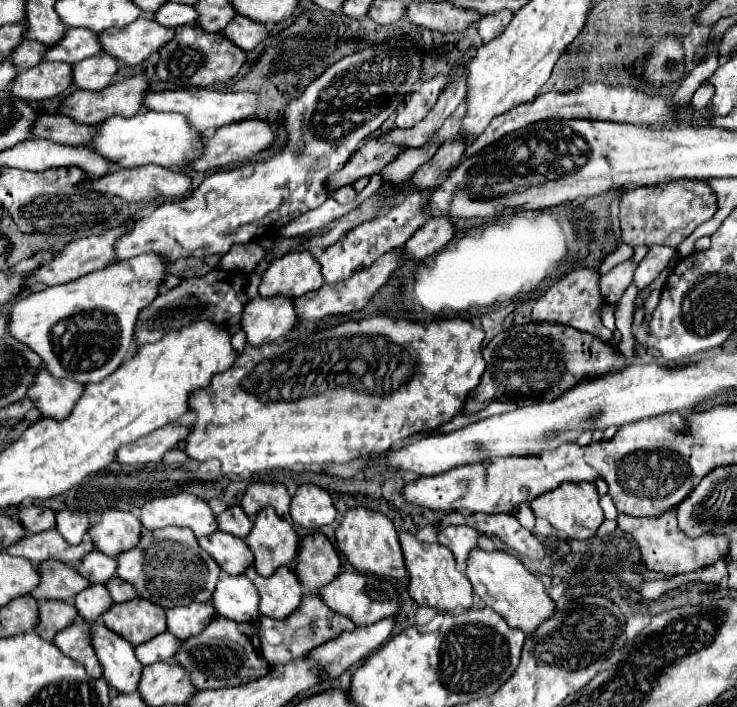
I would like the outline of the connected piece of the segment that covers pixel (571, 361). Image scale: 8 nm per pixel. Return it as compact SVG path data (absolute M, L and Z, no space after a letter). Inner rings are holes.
M540 323L540 325L516 325L500 335L496 335L486 347L484 347L484 361L486 361L486 371L484 371L484 381L478 385L478 389L466 399L466 405L462 409L464 415L472 415L484 409L484 403L490 401L514 401L518 405L532 405L540 401L552 401L566 389L574 387L582 377L586 375L596 375L596 373L610 373L610 371L620 371L624 361L622 357L604 341L598 337L592 337L588 333L580 333L572 327L566 325L554 325L554 323Z

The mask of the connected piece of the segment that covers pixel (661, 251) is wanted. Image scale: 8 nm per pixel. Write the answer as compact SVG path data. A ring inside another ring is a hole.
M652 245L634 273L634 283L638 285L638 289L644 289L648 283L652 283L670 265L674 257L678 257L678 249Z

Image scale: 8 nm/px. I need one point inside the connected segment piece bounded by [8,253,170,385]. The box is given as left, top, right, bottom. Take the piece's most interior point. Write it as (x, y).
(84, 330)

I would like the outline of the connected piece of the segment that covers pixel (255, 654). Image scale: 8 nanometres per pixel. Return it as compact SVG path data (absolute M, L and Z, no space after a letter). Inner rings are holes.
M224 617L212 619L202 633L184 639L180 643L180 649L176 651L174 663L190 671L192 685L196 685L196 689L220 689L244 685L248 681L266 675L270 669L270 665L264 661L260 653L258 623L236 623Z

